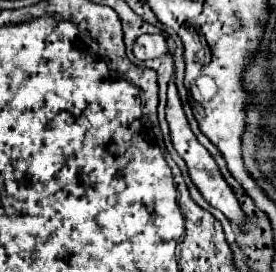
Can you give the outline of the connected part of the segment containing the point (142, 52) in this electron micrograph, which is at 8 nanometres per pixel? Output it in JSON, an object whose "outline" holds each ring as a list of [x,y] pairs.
{"outline":[[[143,34],[133,44],[133,54],[137,60],[149,60],[163,56],[167,52],[167,42],[161,34]]]}

